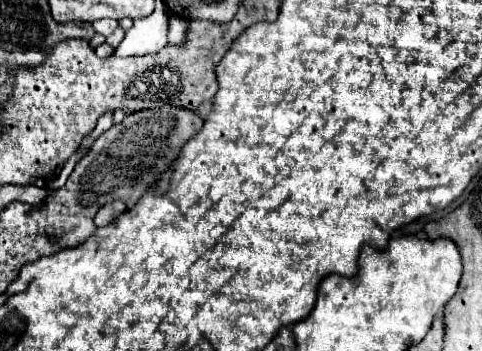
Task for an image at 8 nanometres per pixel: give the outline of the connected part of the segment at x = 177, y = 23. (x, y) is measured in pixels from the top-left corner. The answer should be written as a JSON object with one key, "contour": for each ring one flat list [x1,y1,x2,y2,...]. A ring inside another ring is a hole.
{"contour":[[171,16,169,18,169,32,167,32,167,44,169,46,183,46,183,42,187,40,187,26,189,22,185,18,177,18,177,16]]}

